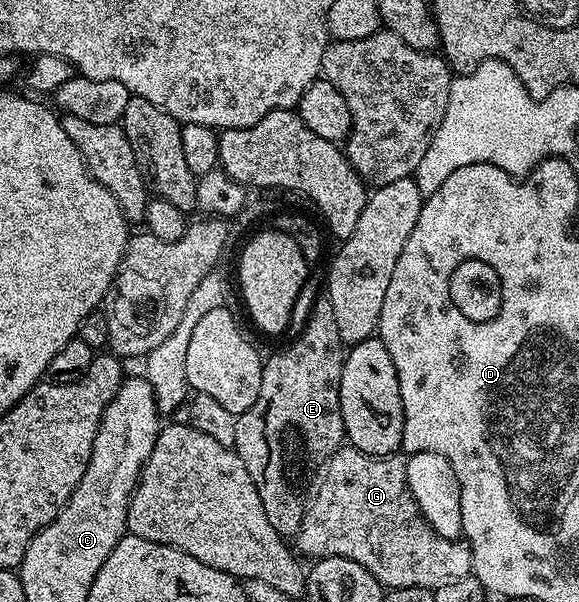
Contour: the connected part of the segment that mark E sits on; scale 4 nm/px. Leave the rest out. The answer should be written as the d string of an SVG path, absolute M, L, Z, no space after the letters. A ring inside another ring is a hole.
M319 296L306 316L302 333L287 348L265 357L260 394L256 394L256 402L252 402L252 406L236 422L233 449L238 453L240 462L244 462L252 482L256 482L256 494L260 494L260 503L264 506L264 514L268 514L268 522L272 522L272 530L276 530L284 538L297 537L302 525L307 502L304 495L307 491L306 479L310 475L311 479L335 450L343 447L346 440L344 418L340 414L340 374L344 370L348 348L340 338L329 296Z

